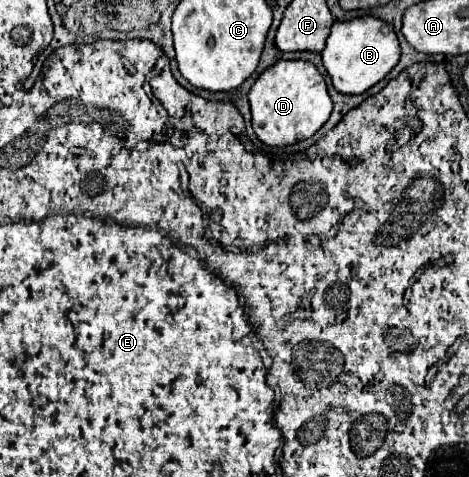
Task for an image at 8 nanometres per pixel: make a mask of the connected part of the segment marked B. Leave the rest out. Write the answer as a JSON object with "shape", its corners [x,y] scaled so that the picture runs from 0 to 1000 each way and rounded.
{"shape":[[[772,34],[738,46],[712,46],[695,101],[687,105],[691,143],[725,197],[772,197],[810,172],[849,130],[853,96],[840,59],[797,34]]]}

